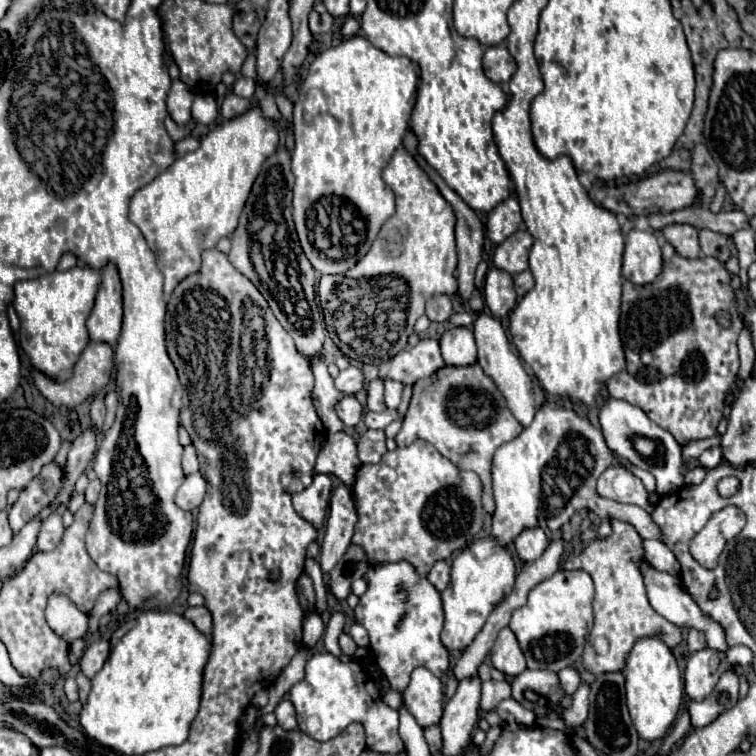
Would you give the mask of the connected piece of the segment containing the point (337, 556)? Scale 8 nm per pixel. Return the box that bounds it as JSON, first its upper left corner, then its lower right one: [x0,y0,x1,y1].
[321,484,357,586]

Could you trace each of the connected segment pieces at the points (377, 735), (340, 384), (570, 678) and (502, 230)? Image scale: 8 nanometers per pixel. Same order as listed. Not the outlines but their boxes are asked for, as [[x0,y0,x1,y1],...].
[[289,652,403,752],[335,366,365,396],[559,666,581,694],[487,196,521,244]]

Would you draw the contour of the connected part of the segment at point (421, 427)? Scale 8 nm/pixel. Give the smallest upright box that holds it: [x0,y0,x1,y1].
[395,364,523,514]

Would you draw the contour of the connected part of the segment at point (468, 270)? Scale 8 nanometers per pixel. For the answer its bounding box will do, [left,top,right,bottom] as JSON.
[403,130,485,302]

